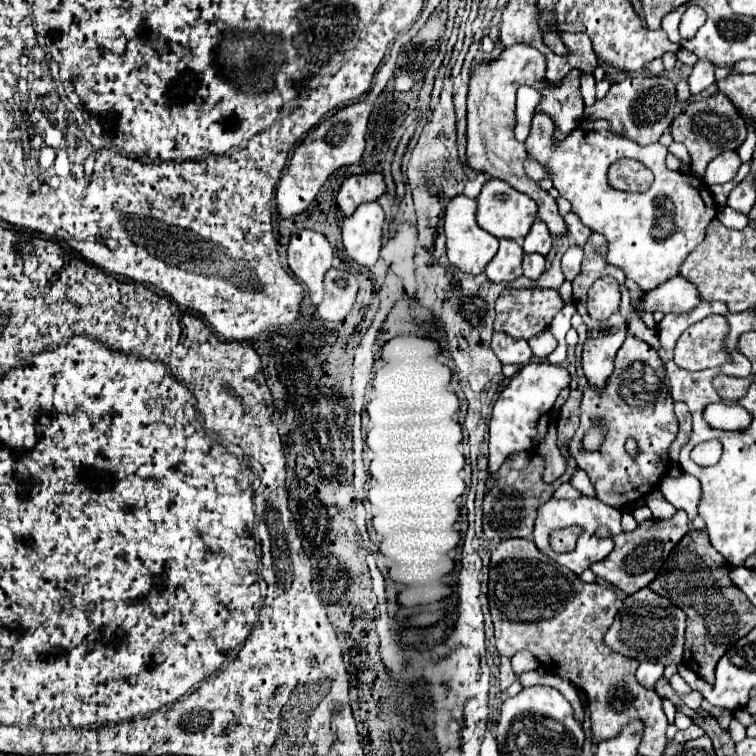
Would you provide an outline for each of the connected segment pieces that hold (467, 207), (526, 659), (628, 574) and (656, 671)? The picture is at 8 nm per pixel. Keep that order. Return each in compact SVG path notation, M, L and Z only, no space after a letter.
M458 195L452 197L444 215L444 231L446 231L446 251L448 251L448 259L454 267L458 267L464 273L470 275L480 275L484 273L484 267L488 265L488 261L496 255L498 251L498 239L494 239L490 233L486 233L484 229L478 227L476 223L476 199L470 199L466 195Z
M520 651L520 653L516 653L516 655L512 657L512 667L514 667L514 671L516 671L518 675L524 673L524 671L538 669L538 665L540 665L540 661L538 661L530 651Z
M676 511L674 517L666 519L666 521L658 521L658 519L648 519L644 523L640 523L632 533L620 533L616 535L616 547L614 551L604 559L594 563L590 569L606 579L608 583L620 587L624 593L632 595L638 589L650 585L650 581L656 577L658 569L662 567L662 563L666 561L666 557L670 555L670 551L674 549L674 545L690 531L690 521L686 517L684 511Z
M640 663L638 671L636 671L636 677L638 677L638 683L644 685L646 689L654 689L658 677L662 677L664 673L664 665L658 665L658 663Z

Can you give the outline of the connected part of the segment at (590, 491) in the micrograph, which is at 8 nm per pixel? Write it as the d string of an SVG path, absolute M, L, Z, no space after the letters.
M578 471L574 477L572 477L572 485L582 493L582 495L588 495L588 497L596 497L596 491L588 479L588 475L584 471Z

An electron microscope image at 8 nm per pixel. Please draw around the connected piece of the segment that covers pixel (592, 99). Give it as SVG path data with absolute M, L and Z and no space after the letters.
M582 75L580 79L581 93L585 106L596 102L596 80L592 75Z

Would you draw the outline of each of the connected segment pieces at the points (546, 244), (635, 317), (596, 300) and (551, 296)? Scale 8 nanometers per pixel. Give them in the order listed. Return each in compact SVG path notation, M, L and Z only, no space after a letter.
M536 221L530 229L530 233L526 235L522 247L524 247L524 253L540 253L546 257L552 249L552 235L550 235L548 227L542 221Z
M630 313L630 317L628 317L628 335L638 337L640 341L648 341L654 349L660 349L660 341L658 341L656 331L648 329L638 313Z
M603 276L596 280L587 295L587 310L590 317L595 320L609 318L620 305L619 285L611 276Z
M506 289L496 303L494 331L502 331L514 339L530 339L552 323L562 303L562 297L554 289Z

